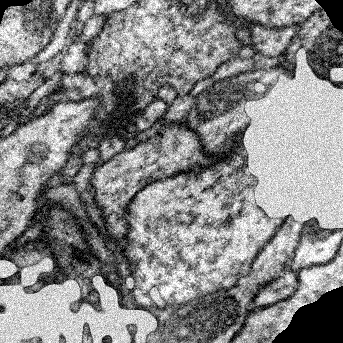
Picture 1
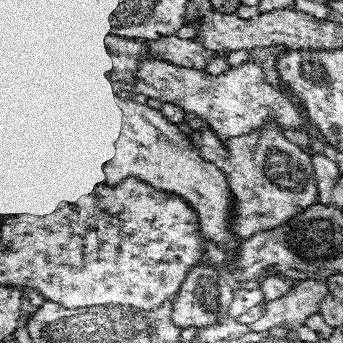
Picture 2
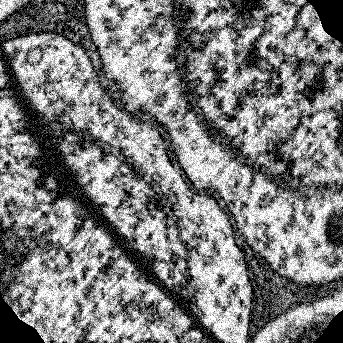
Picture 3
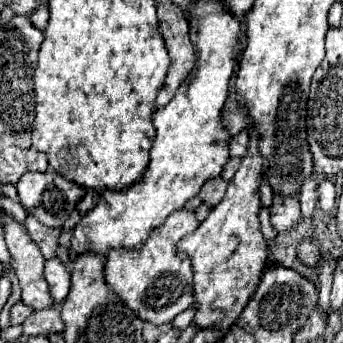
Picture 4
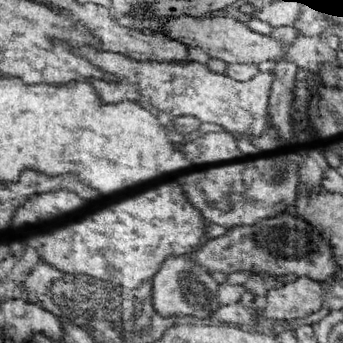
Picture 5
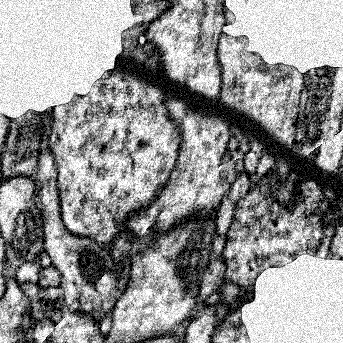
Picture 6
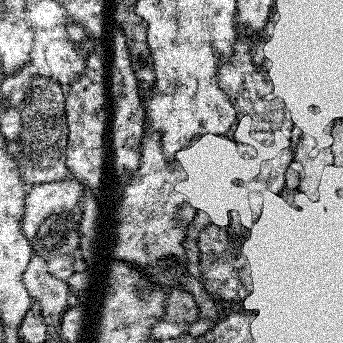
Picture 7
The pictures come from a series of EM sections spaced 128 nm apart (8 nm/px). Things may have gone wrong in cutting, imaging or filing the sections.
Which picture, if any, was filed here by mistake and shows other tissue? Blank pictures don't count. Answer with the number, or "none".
3

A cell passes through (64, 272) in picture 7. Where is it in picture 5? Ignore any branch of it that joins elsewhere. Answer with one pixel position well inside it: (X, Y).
(229, 292)

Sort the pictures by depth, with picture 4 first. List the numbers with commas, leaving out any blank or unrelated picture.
4, 2, 5, 7, 6, 1

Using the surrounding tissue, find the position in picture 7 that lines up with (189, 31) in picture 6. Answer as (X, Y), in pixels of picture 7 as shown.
(176, 13)

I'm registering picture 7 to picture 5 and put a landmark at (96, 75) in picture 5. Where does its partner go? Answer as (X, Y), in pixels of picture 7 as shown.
(251, 75)

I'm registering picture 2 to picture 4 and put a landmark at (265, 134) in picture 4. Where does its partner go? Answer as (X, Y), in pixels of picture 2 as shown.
(135, 78)

